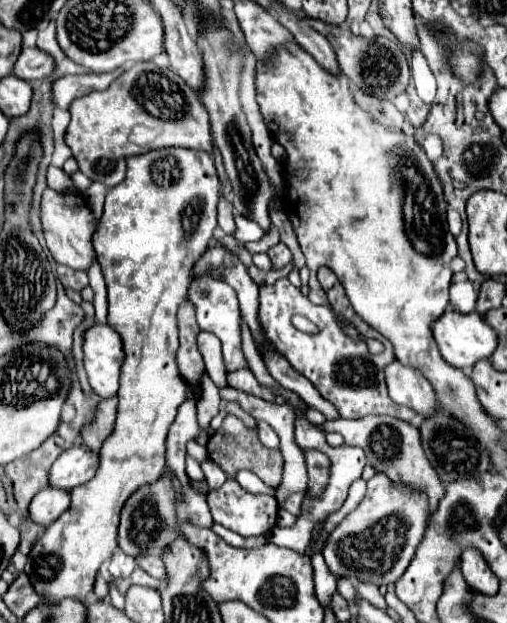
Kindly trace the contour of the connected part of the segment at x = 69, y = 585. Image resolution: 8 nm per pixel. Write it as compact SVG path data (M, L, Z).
M160 148L138 156L126 158L126 178L106 194L104 214L98 230L94 232L94 250L102 266L102 274L108 286L108 324L122 336L124 342L124 366L120 374L118 390L118 414L112 434L104 440L100 450L100 468L96 476L84 486L74 488L70 510L66 510L28 554L24 572L28 574L36 594L44 598L44 604L54 606L64 598L74 598L86 604L92 592L96 574L104 560L108 560L118 546L118 522L120 510L126 500L142 486L160 480L166 458L168 428L176 418L178 406L186 400L186 384L176 366L178 350L178 322L176 312L186 302L188 284L192 280L192 268L196 260L208 250L216 222L216 206L220 196L220 182L214 168L214 160L208 152L188 148Z

